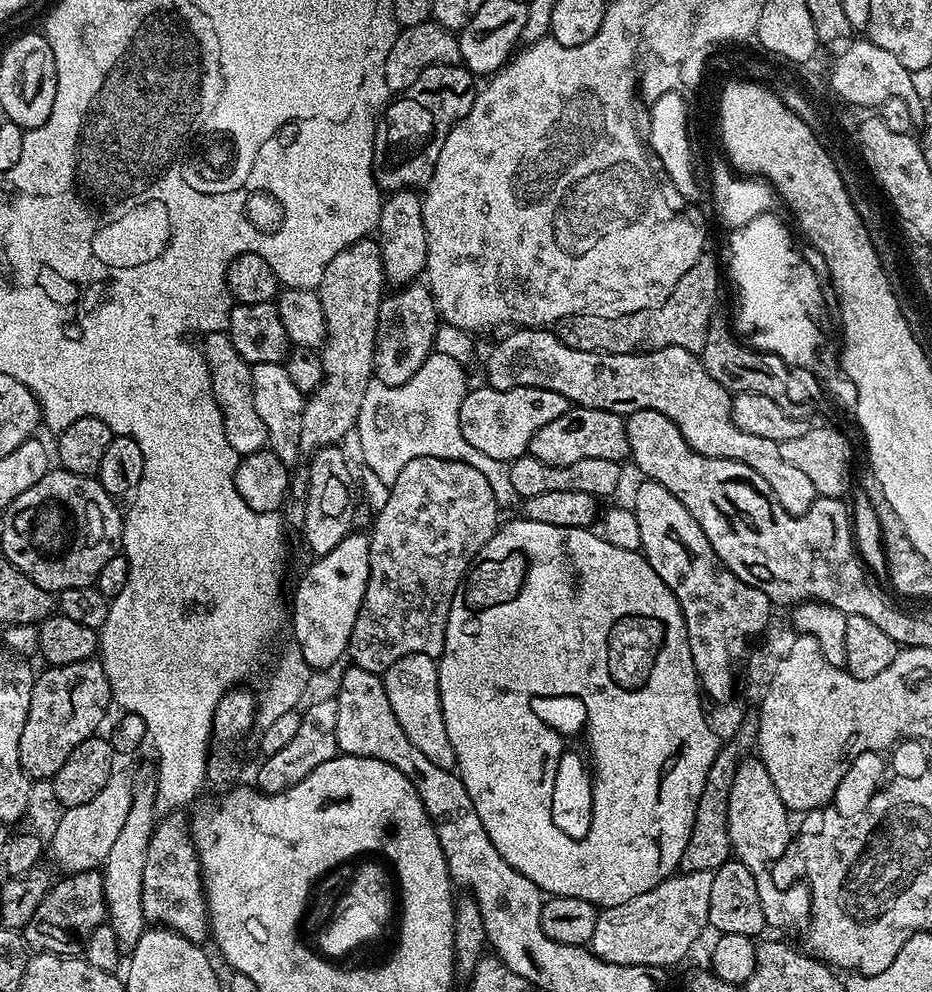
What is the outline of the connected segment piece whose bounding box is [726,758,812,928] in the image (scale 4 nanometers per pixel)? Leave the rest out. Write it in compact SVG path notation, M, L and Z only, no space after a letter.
M759 758L741 760L728 791L728 833L735 859L743 862L750 874L754 874L765 925L776 928L807 925L812 914L812 893L808 891L807 883L779 888L772 881L772 872L768 869L793 843L794 831L788 825L788 816L790 817L790 809L784 805L782 798L778 798L778 790L774 790L774 781L770 779L764 763Z

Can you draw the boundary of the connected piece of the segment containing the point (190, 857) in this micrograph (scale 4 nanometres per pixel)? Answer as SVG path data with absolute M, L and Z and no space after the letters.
M183 811L159 817L150 846L146 850L146 870L142 870L142 910L149 925L169 928L198 945L210 936L208 901L204 899L204 877L192 841L190 820Z

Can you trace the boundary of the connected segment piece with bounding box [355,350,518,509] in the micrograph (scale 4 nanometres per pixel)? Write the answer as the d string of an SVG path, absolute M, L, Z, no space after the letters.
M433 350L426 362L422 362L418 374L410 378L410 382L402 382L398 386L379 382L369 384L358 410L355 427L359 441L362 442L365 464L375 479L380 479L384 486L390 486L398 478L402 466L414 458L429 456L461 460L485 476L486 482L490 482L490 490L494 490L497 505L501 509L508 508L518 500L514 485L510 482L508 464L502 460L486 458L486 454L474 450L474 446L462 438L460 411L470 391L464 370L466 368L463 363Z

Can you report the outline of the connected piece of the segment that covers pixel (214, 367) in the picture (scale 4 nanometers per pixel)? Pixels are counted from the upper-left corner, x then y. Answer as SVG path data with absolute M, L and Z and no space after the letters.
M209 332L203 340L202 351L210 370L212 393L220 407L230 446L234 446L240 458L261 451L268 443L268 435L262 418L258 418L258 410L254 410L251 367L244 361L242 354L234 350L230 338L224 332Z

